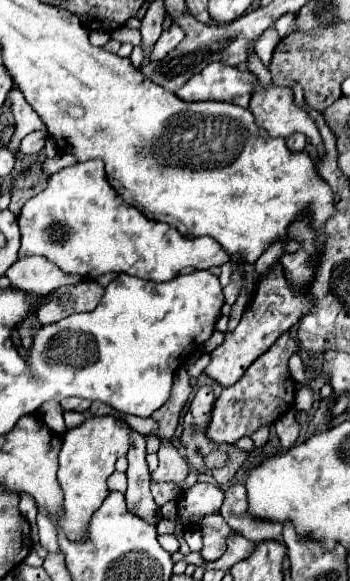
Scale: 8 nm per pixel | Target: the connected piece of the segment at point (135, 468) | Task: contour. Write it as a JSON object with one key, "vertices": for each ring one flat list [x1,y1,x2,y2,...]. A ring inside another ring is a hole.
{"vertices":[[132,432,132,448,128,452,128,490,126,500,132,512,140,514,140,518,158,524,162,514,150,494,150,470,146,464,146,438,138,432]]}

